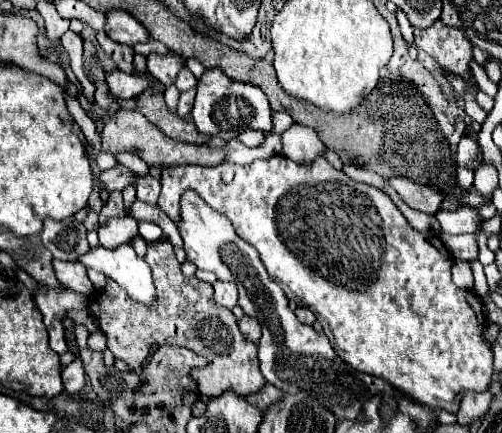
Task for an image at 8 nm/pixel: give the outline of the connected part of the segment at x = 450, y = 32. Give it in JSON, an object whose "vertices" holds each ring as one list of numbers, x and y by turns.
{"vertices":[[440,18,428,29,414,28,413,34,414,44,425,53,429,53,431,57,435,57,443,69,453,71,473,83,469,95,465,95,473,99,477,93,477,85,471,79,467,67,471,59,469,39,465,39,465,35,459,29,445,25]]}

